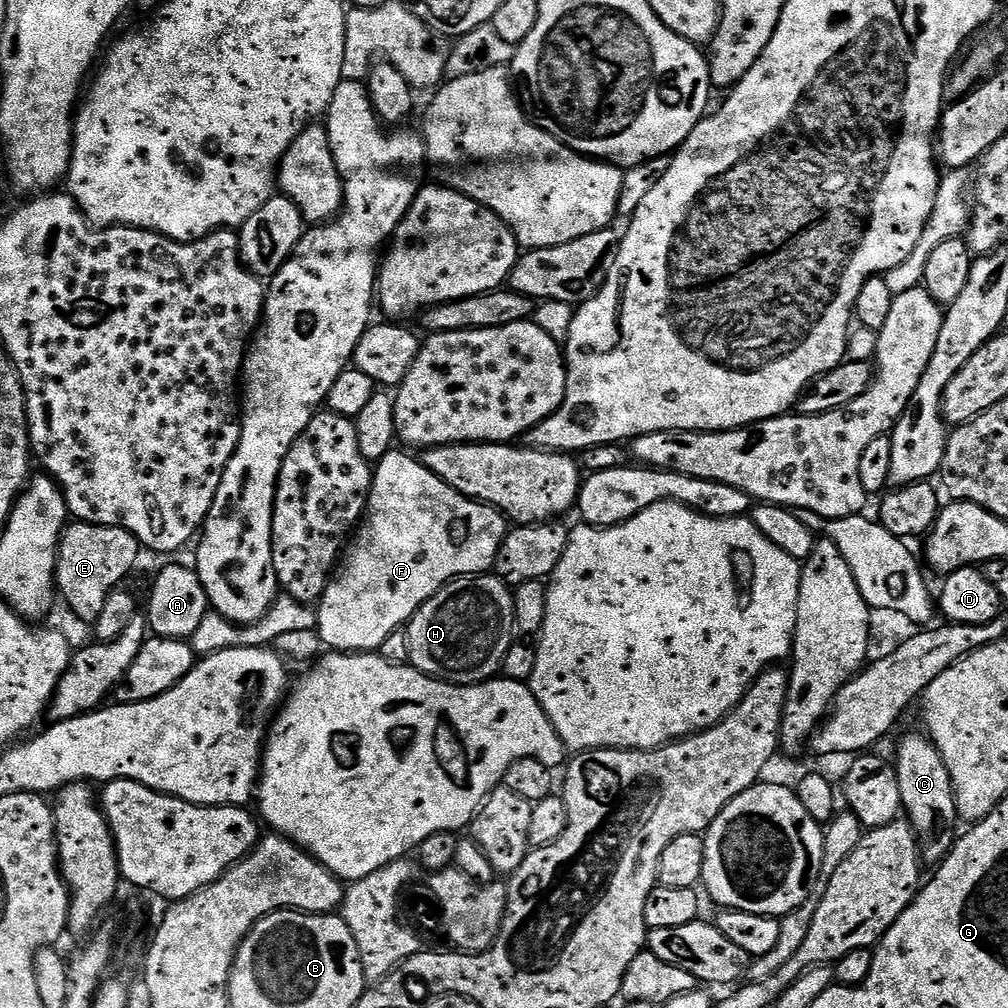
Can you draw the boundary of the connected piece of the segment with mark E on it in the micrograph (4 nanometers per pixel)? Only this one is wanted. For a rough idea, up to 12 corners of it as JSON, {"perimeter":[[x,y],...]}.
{"perimeter":[[72,522],[55,587],[95,625],[142,546],[125,528]]}

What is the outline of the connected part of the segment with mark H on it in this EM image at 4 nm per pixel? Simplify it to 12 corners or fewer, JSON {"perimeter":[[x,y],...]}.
{"perimeter":[[457,576],[406,625],[408,664],[493,679],[517,635],[513,589]]}

